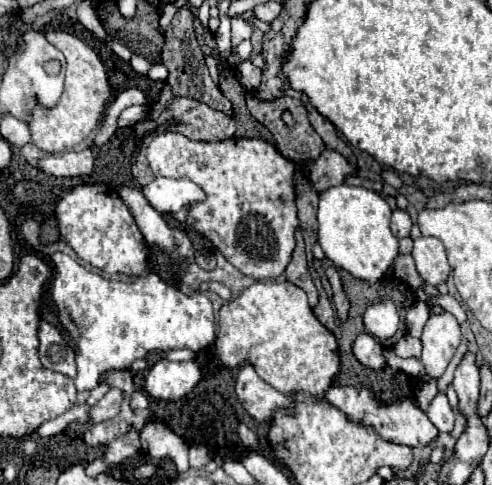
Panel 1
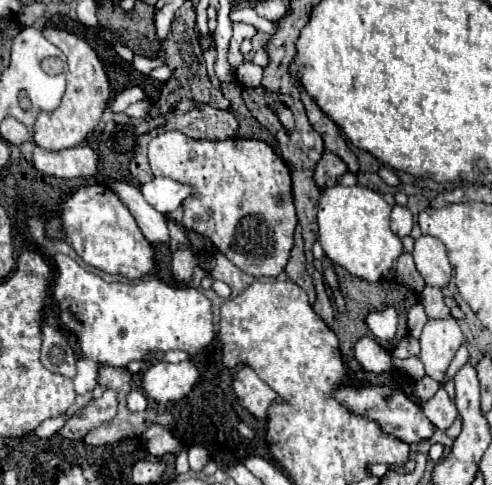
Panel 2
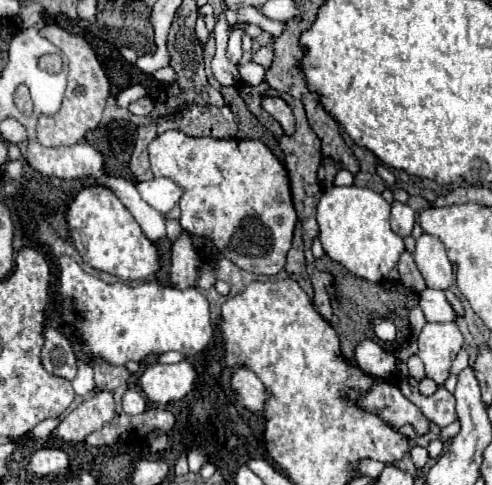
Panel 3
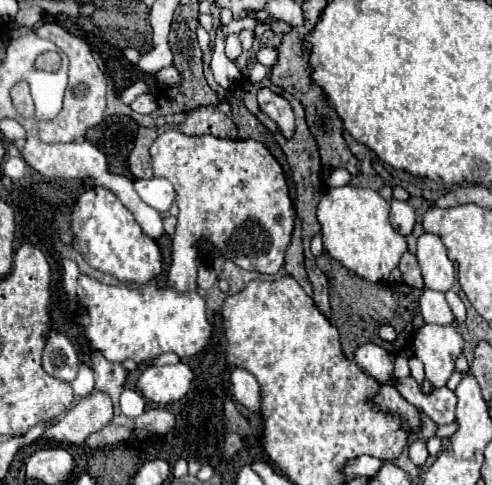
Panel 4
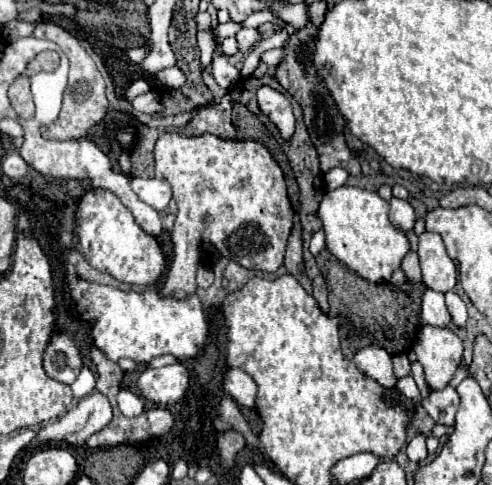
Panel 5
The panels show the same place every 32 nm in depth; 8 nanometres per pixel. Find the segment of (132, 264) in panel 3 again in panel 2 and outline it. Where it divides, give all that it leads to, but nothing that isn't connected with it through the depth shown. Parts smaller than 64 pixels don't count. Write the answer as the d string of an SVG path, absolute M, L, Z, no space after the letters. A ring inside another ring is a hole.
M82 186L78 192L68 196L62 204L62 222L66 242L86 264L108 274L120 274L128 280L138 280L154 272L156 262L152 244L140 232L130 210L108 186Z

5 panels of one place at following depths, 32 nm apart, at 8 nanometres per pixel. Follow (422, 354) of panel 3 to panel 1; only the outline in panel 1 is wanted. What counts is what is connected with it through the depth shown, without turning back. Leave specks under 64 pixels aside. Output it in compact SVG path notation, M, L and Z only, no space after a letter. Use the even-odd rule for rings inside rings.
M450 312L430 316L422 332L422 364L430 378L440 378L452 360L458 344L462 342L462 332L456 318Z

